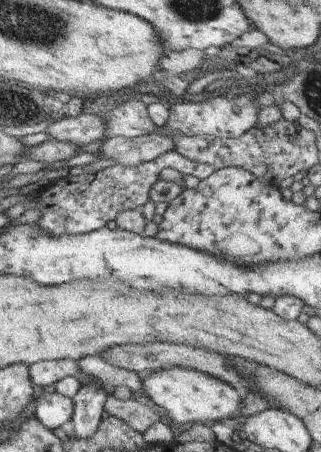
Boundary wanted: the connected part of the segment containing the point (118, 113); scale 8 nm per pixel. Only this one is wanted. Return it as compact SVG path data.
M140 98L117 105L106 116L109 138L136 138L153 132L167 132L152 120L150 106Z

